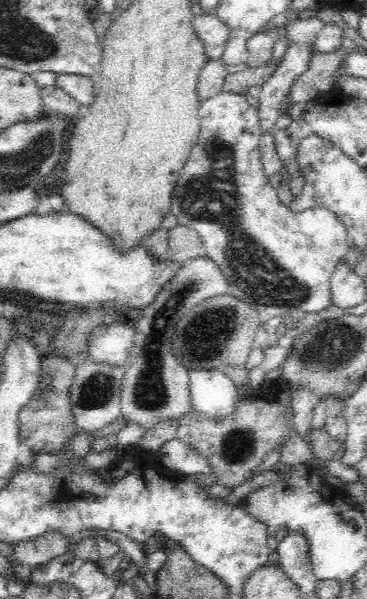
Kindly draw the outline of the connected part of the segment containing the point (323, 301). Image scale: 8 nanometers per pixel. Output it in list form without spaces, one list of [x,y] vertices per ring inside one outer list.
[[[219,92],[201,102],[199,115],[200,130],[196,142],[172,194],[170,210],[176,216],[177,224],[198,232],[204,256],[212,259],[227,278],[226,294],[255,308],[264,308],[268,316],[318,313],[332,306],[331,274],[349,248],[345,224],[327,208],[315,206],[296,212],[280,202],[261,164],[259,142],[263,132],[259,114],[244,94]]]

